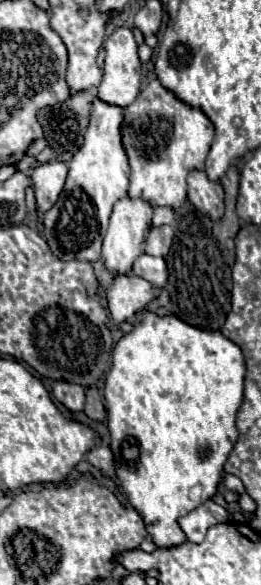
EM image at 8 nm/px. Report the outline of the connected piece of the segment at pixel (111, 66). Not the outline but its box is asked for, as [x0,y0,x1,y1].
[97,27,141,107]

